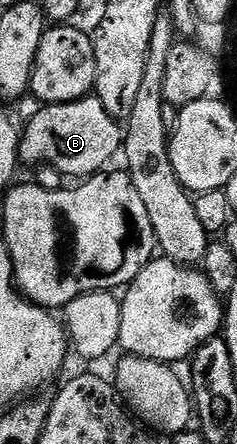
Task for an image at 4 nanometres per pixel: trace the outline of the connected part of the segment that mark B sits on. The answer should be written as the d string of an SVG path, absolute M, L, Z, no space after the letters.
M96 97L76 99L70 103L51 103L42 106L29 119L19 135L19 159L22 164L45 164L65 177L88 177L110 166L123 147L123 127L103 109Z

